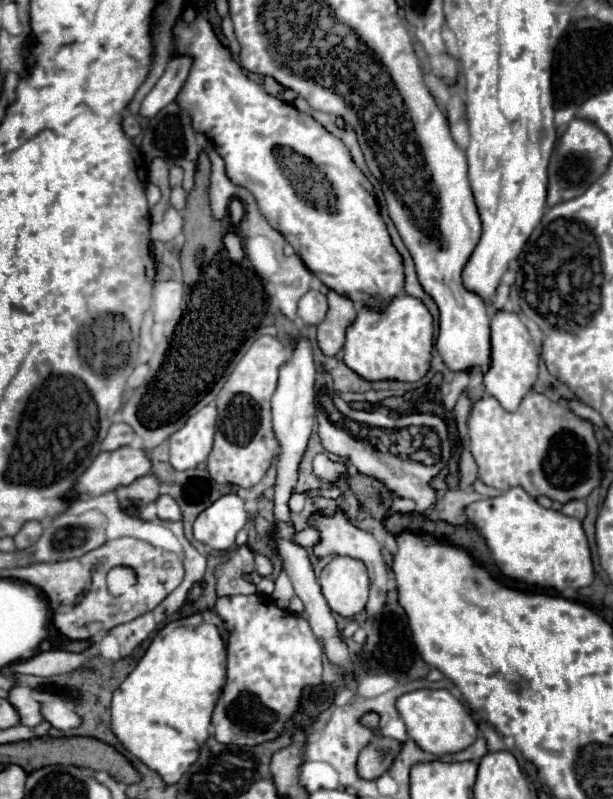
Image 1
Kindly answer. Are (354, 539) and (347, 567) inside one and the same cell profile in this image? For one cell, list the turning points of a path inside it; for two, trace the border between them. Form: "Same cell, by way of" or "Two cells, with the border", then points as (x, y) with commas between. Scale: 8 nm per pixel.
Two cells, with the border (334, 556), (351, 556), (352, 558), (362, 560), (366, 565), (370, 581), (370, 591), (364, 614)

